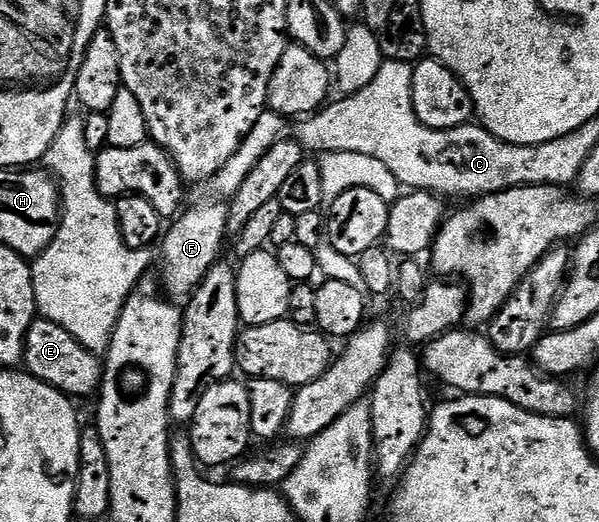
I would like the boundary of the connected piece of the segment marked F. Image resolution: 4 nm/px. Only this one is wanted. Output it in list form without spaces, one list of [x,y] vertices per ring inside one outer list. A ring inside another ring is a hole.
[[[223,201],[220,202],[204,202],[201,206],[192,207],[189,205],[169,225],[173,226],[163,231],[165,290],[163,293],[169,299],[191,298],[193,292],[200,287],[200,281],[208,275],[208,269],[221,257],[220,248],[228,234],[228,208]]]

